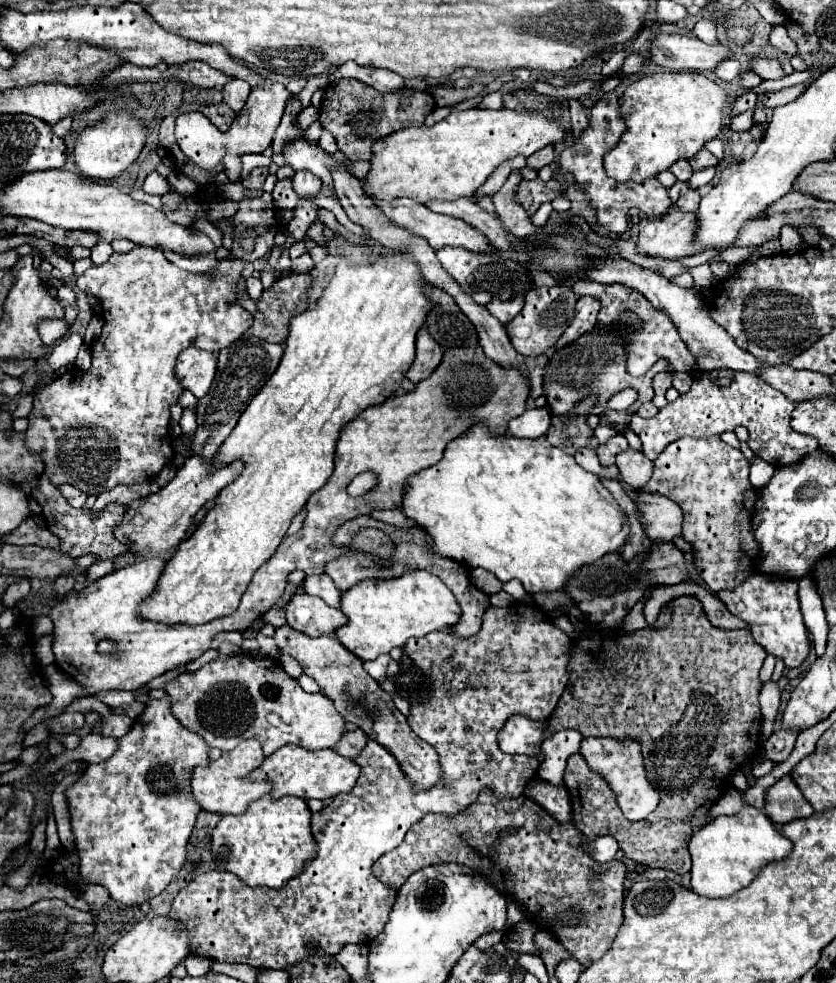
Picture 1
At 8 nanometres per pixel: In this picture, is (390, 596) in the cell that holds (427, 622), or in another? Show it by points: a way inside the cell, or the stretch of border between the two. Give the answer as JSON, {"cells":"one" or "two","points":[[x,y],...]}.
{"cells":"one","points":[[409,608]]}

